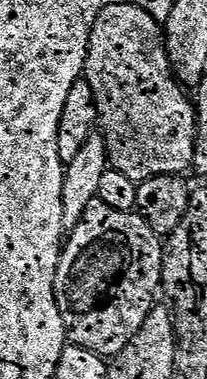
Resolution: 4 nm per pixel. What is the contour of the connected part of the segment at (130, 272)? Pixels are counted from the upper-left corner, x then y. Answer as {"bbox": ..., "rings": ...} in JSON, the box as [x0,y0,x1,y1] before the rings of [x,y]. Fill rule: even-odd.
{"bbox":[55,202,164,358],"rings":[[[100,202],[89,205],[66,237],[55,279],[55,297],[63,312],[68,341],[74,347],[96,352],[104,358],[115,358],[125,351],[147,315],[156,307],[155,295],[163,288],[164,255],[164,241],[138,211],[122,212]]]}

